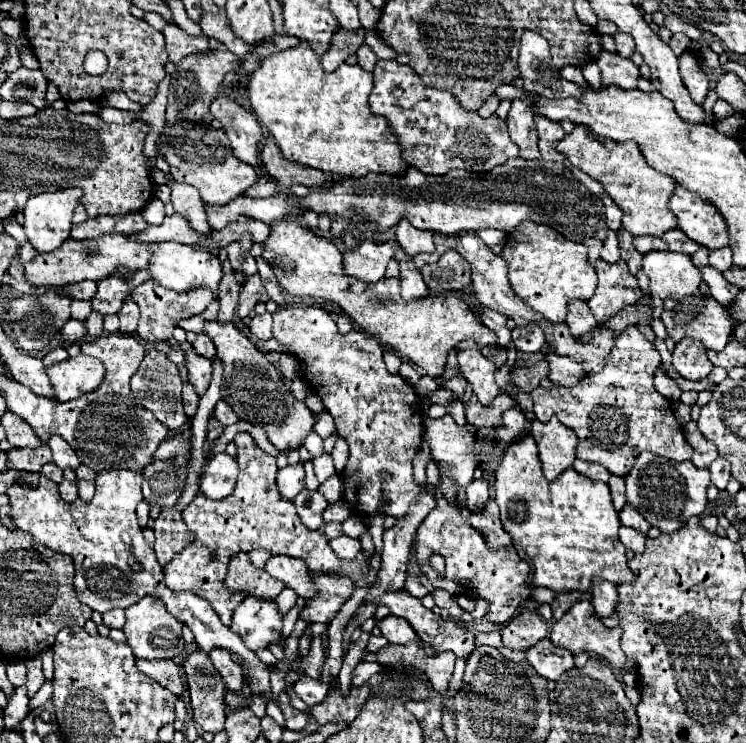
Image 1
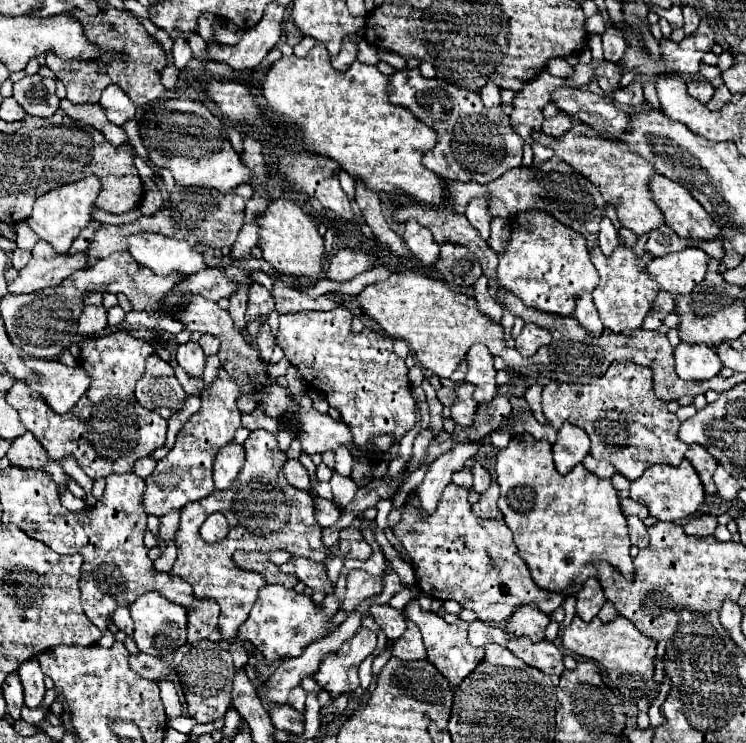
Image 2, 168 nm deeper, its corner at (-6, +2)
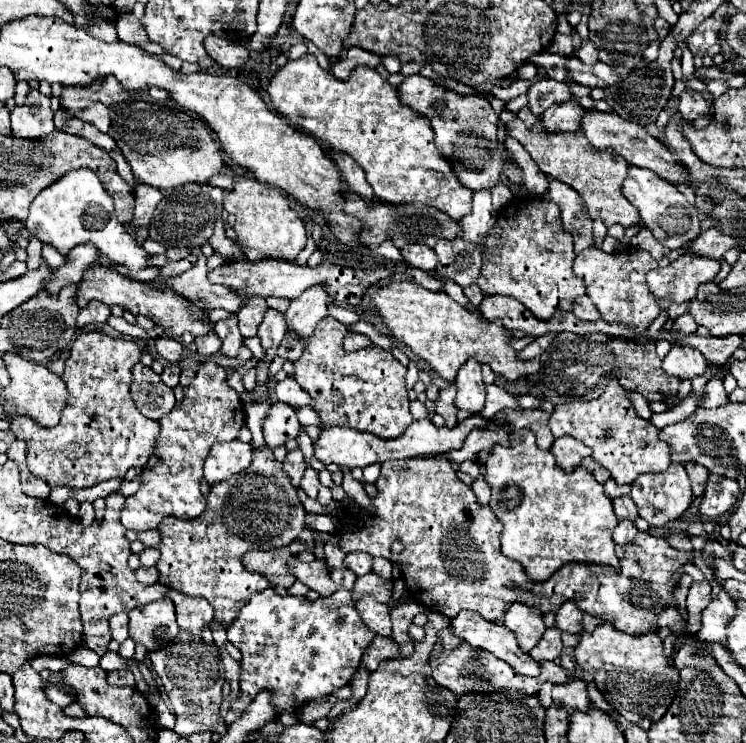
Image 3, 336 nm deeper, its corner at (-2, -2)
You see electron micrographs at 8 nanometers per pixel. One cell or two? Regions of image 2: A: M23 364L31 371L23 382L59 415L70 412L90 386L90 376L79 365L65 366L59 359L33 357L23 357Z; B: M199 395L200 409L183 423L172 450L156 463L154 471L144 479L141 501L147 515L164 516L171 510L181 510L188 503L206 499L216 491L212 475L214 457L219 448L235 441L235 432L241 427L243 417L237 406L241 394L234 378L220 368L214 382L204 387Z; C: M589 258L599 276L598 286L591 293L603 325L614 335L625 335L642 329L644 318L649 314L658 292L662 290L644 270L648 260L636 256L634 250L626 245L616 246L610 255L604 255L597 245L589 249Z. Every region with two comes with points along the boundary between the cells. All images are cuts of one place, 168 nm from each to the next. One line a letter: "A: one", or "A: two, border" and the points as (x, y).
A: one
B: one
C: one

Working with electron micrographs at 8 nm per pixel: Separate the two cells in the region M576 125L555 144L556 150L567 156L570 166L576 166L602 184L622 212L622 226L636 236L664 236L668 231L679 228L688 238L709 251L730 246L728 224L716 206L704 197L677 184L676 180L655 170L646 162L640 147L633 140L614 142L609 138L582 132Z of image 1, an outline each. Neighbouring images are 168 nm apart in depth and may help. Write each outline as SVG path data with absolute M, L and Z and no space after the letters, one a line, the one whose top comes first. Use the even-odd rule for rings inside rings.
M581 124L576 125L555 144L556 150L567 156L570 166L576 166L594 180L602 184L622 212L622 226L636 236L664 236L678 227L678 219L669 208L670 199L677 182L671 176L662 174L646 162L640 147L633 140L614 142L609 138L582 132Z
M677 184L669 208L678 219L679 230L698 245L709 251L730 246L724 215L704 197Z

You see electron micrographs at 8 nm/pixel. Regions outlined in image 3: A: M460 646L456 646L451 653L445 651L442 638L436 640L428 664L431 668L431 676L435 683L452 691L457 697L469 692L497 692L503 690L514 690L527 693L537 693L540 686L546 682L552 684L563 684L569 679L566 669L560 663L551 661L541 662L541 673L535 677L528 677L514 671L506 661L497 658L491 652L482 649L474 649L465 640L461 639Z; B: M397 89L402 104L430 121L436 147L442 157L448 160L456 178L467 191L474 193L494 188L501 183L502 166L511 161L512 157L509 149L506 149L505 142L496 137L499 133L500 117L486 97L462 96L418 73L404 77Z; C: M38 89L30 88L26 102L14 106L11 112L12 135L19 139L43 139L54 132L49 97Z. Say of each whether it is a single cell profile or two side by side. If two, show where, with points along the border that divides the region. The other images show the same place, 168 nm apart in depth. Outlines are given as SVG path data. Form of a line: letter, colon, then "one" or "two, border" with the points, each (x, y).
A: one
B: one
C: one

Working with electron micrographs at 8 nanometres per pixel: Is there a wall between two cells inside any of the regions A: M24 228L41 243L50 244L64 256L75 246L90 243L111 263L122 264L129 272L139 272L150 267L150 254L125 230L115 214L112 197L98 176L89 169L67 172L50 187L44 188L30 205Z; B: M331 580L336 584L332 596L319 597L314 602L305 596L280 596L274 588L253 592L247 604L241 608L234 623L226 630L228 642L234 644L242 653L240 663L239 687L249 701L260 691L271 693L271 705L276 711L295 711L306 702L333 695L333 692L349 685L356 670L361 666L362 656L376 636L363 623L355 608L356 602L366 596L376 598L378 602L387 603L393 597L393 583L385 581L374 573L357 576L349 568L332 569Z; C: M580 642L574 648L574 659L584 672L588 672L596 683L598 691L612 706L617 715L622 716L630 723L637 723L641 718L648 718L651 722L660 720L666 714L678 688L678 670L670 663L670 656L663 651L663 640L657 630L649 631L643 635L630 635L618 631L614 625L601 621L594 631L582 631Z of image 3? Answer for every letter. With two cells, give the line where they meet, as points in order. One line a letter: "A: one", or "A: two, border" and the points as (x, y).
A: one
B: two, border (358, 577), (350, 590), (350, 599), (355, 604)
C: one

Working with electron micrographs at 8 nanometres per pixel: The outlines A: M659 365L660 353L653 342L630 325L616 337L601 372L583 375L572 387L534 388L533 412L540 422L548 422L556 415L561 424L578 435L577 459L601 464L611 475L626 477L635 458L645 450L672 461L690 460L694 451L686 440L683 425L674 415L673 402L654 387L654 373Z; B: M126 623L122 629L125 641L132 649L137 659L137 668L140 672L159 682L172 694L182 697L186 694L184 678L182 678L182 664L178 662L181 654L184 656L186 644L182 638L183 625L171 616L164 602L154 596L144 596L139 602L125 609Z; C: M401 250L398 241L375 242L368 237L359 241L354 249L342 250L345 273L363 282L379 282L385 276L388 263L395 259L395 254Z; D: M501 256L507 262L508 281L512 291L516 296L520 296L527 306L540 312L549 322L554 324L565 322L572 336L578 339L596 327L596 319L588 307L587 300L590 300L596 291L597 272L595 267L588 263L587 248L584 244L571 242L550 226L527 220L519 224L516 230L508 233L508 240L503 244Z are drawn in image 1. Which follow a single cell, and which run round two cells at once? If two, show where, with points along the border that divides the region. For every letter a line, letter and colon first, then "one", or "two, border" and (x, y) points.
A: one
B: two, border (137, 659), (170, 658), (177, 660)
C: one
D: two, border (586, 301), (574, 298), (566, 306), (565, 321)

